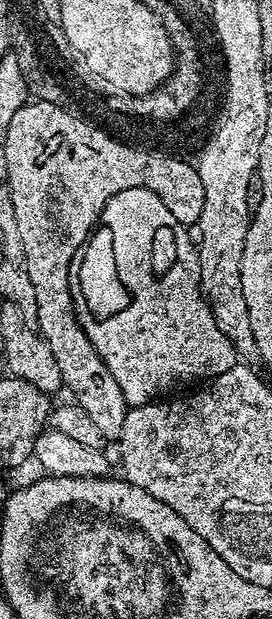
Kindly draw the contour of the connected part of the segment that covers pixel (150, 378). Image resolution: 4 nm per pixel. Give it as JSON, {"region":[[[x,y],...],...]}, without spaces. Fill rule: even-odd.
{"region":[[[124,187],[122,191],[116,191],[115,194],[110,199],[104,200],[103,206],[101,208],[100,216],[92,228],[91,234],[79,255],[79,262],[75,267],[75,283],[81,286],[81,296],[76,296],[75,299],[75,314],[77,316],[77,325],[81,332],[85,335],[85,341],[90,343],[93,346],[94,351],[99,353],[101,358],[101,366],[106,367],[109,371],[111,377],[115,377],[115,385],[117,390],[123,393],[125,402],[129,404],[130,407],[138,407],[144,403],[154,402],[158,397],[164,396],[166,393],[172,392],[169,391],[172,389],[176,383],[185,383],[188,379],[201,379],[197,381],[208,381],[214,379],[219,373],[227,373],[227,369],[231,369],[239,361],[239,356],[237,350],[231,345],[231,341],[227,341],[227,337],[223,337],[223,329],[219,329],[219,325],[215,325],[215,317],[211,313],[211,309],[207,305],[204,295],[201,293],[201,278],[199,277],[199,257],[197,256],[197,249],[195,244],[193,244],[190,238],[187,237],[185,232],[186,224],[175,221],[175,217],[171,217],[171,209],[167,209],[167,205],[163,205],[163,201],[159,201],[159,197],[154,191],[150,191],[148,187]]]}

